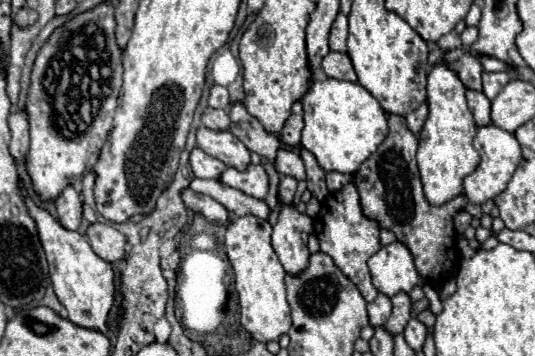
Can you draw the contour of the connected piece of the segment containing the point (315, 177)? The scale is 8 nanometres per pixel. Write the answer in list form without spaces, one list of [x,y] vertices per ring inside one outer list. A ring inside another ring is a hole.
[[[302,148],[302,152],[300,152],[300,156],[302,156],[302,160],[304,160],[304,166],[306,166],[306,174],[308,174],[308,180],[306,180],[306,184],[308,184],[308,190],[312,192],[312,196],[314,198],[318,198],[320,202],[330,194],[328,192],[328,188],[326,188],[326,182],[324,182],[324,176],[326,176],[326,172],[318,166],[318,162],[316,162],[316,158],[308,152],[308,150],[304,150]]]

